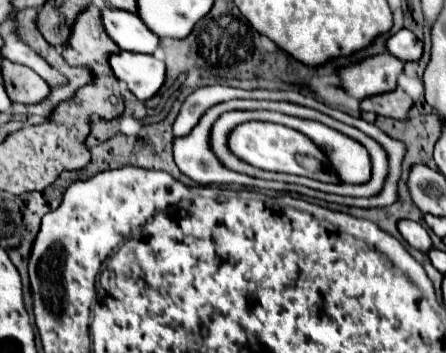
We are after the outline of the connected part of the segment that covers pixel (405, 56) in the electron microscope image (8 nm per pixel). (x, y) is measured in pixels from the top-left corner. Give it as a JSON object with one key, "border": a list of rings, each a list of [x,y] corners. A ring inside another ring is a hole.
{"border":[[[402,28],[400,32],[396,32],[388,42],[388,52],[396,58],[400,58],[402,62],[414,62],[422,58],[424,52],[424,44],[406,28]]]}

